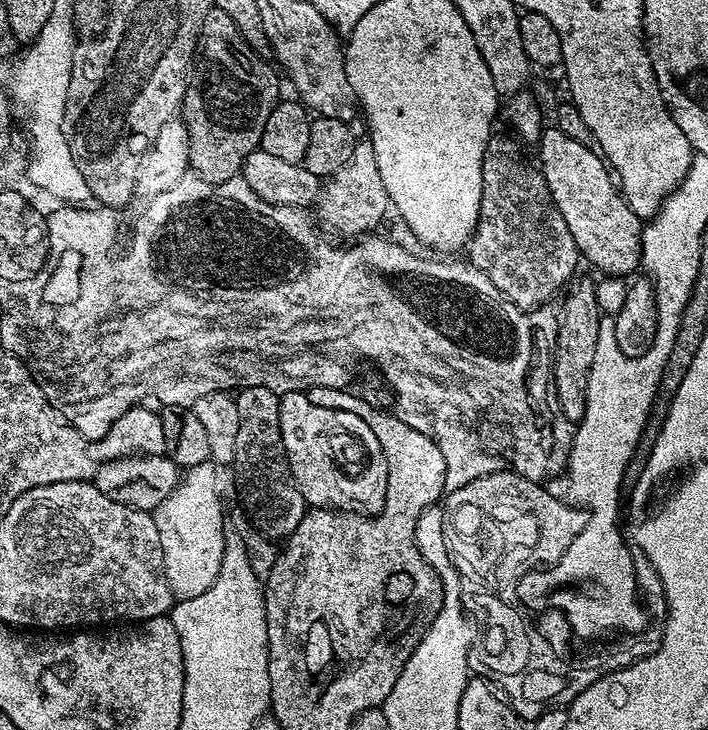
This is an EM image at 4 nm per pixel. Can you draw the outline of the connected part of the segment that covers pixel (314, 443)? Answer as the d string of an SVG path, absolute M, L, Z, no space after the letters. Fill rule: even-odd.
M307 391L285 392L280 396L280 433L282 446L288 455L288 465L305 505L344 510L349 506L356 506L352 504L364 504L363 511L368 514L383 510L388 485L386 454L382 454L382 446L378 438L374 438L374 430L370 430L370 426L366 426L366 422L362 422L358 414L350 414L350 410L330 410L326 406L314 406ZM331 436L357 436L361 446L368 451L372 473L360 476L357 480L347 476L336 465L336 460L328 449L328 439Z

